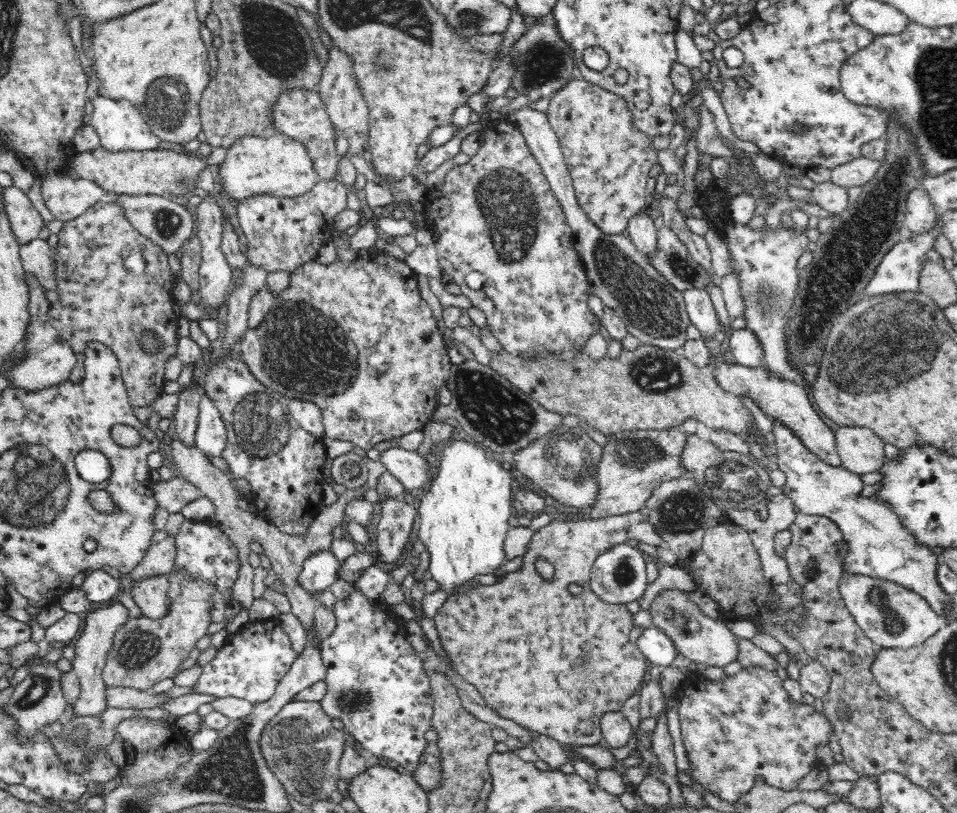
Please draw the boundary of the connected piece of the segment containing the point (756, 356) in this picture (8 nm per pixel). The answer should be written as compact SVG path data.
M745 327L736 329L730 337L730 353L734 362L744 367L758 368L765 364L764 347L756 333Z

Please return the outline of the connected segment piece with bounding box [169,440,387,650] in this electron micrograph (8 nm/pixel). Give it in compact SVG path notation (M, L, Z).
M174 441L169 450L169 457L176 464L176 470L180 477L185 478L200 489L203 496L212 501L212 505L216 507L215 519L219 522L219 527L224 531L236 546L238 546L241 554L247 550L248 544L252 540L258 541L264 547L264 554L269 558L272 569L277 574L279 581L283 584L283 594L291 604L291 613L298 618L305 630L307 642L315 644L317 650L321 650L321 638L315 629L315 612L319 601L316 600L308 589L302 587L300 583L300 572L302 572L304 559L316 549L330 549L334 542L334 534L332 530L336 526L345 527L347 519L345 517L345 507L352 500L364 499L364 494L368 490L376 489L378 478L387 472L386 465L382 461L368 461L369 477L368 480L358 488L347 489L344 494L338 495L334 504L324 507L323 510L312 520L312 526L308 530L308 534L304 536L288 536L285 532L279 530L277 526L271 525L269 521L262 516L254 516L254 514L245 512L238 507L238 498L234 487L232 487L230 478L224 475L218 467L212 463L197 449L186 448L180 441Z

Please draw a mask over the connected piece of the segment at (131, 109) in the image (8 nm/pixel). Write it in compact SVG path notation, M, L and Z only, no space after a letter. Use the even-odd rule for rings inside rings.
M98 95L92 102L89 124L98 134L101 146L110 152L146 151L158 149L161 141L148 126L140 111L127 100L115 100Z

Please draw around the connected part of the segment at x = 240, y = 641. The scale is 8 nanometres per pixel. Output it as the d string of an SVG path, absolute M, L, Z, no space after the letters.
M278 618L252 620L229 636L219 653L204 666L195 690L217 698L240 698L252 706L258 705L274 694L296 660L290 638Z

